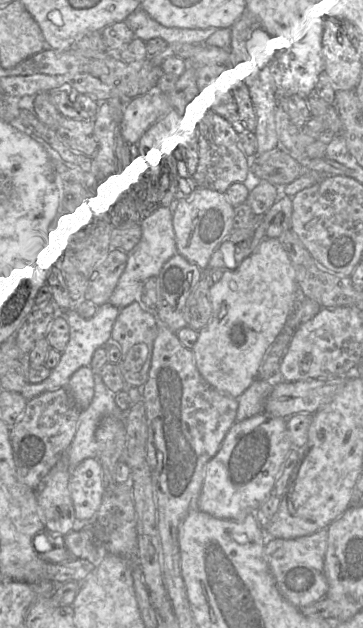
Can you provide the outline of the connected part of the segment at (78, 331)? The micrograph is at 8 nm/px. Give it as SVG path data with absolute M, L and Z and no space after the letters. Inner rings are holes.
M111 303L97 306L95 314L90 318L81 317L75 309L63 310L62 315L69 325L69 339L61 352L58 364L51 369L49 376L38 383L27 383L20 391L27 400L50 390L66 387L70 376L80 367L90 365L94 351L103 345L107 345L111 339L111 330L120 309Z

